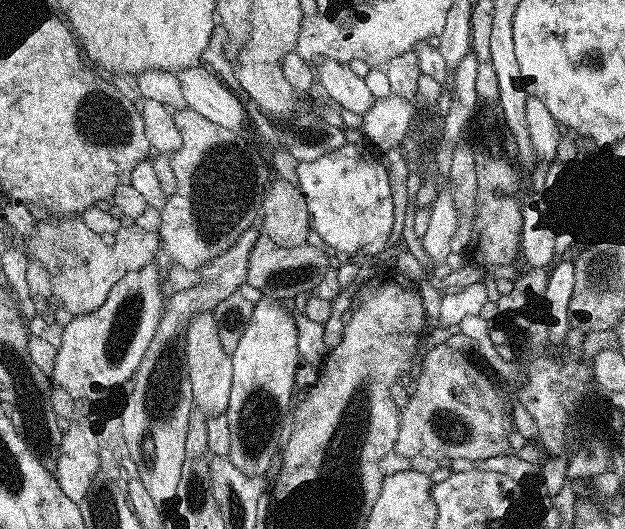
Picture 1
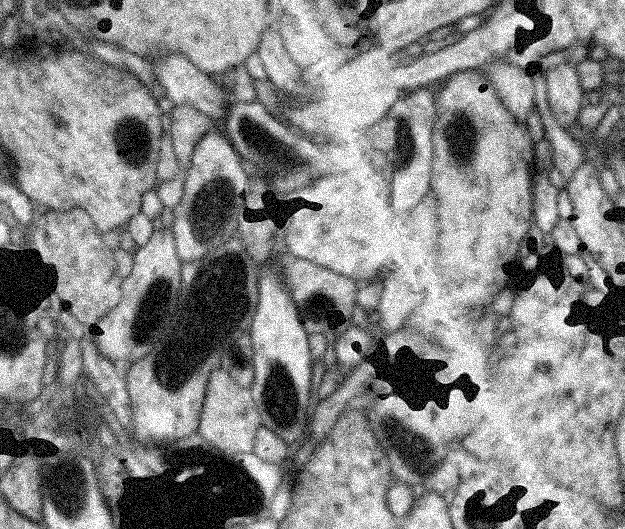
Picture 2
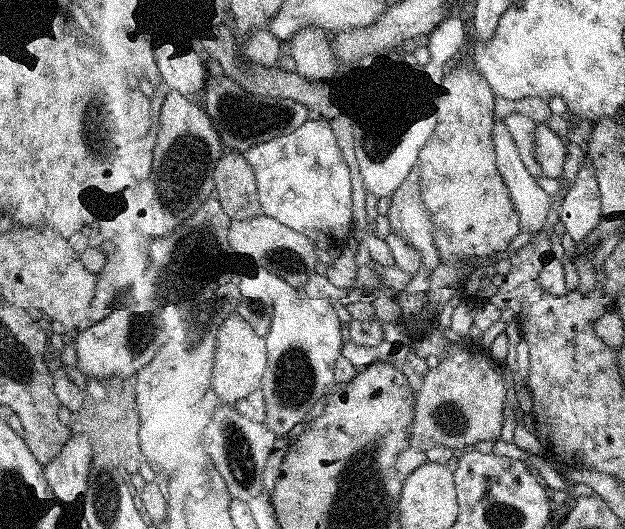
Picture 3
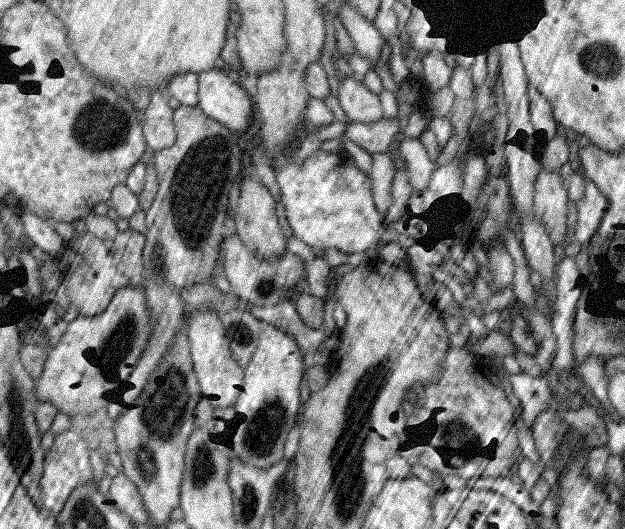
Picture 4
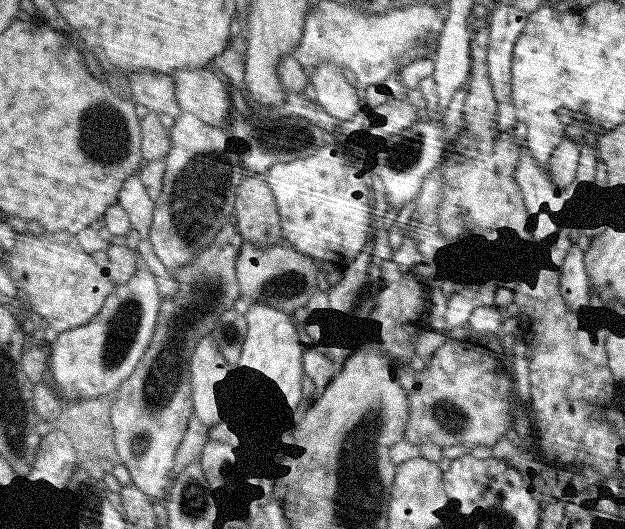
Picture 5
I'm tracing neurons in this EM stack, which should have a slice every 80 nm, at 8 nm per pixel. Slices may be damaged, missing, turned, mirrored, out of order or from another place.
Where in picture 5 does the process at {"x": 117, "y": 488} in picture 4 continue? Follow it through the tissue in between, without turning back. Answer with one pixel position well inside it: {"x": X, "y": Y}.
{"x": 139, "y": 509}

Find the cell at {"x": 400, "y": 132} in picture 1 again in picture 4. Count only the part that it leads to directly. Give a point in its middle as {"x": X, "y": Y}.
{"x": 376, "y": 137}

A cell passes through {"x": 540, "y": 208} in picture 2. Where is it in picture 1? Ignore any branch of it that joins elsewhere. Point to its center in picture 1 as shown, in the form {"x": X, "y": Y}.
{"x": 544, "y": 134}

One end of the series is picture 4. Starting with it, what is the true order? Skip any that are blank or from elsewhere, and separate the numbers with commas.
4, 1, 5, 3, 2

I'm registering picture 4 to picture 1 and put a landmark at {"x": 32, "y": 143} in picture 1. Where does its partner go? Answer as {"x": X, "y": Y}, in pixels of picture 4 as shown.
{"x": 42, "y": 147}

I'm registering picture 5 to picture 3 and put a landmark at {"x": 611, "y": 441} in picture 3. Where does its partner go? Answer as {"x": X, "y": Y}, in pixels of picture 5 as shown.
{"x": 603, "y": 450}

